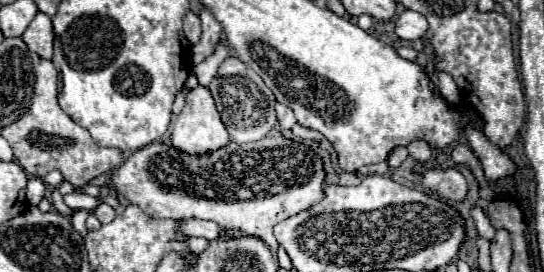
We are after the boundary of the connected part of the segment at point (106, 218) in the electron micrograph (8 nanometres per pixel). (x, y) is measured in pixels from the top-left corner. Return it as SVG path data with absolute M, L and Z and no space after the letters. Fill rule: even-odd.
M98 204L96 206L96 210L94 210L94 216L102 222L102 224L108 224L108 222L112 222L114 220L114 216L116 216L116 212L114 212L114 208L112 206L108 206L108 204Z

